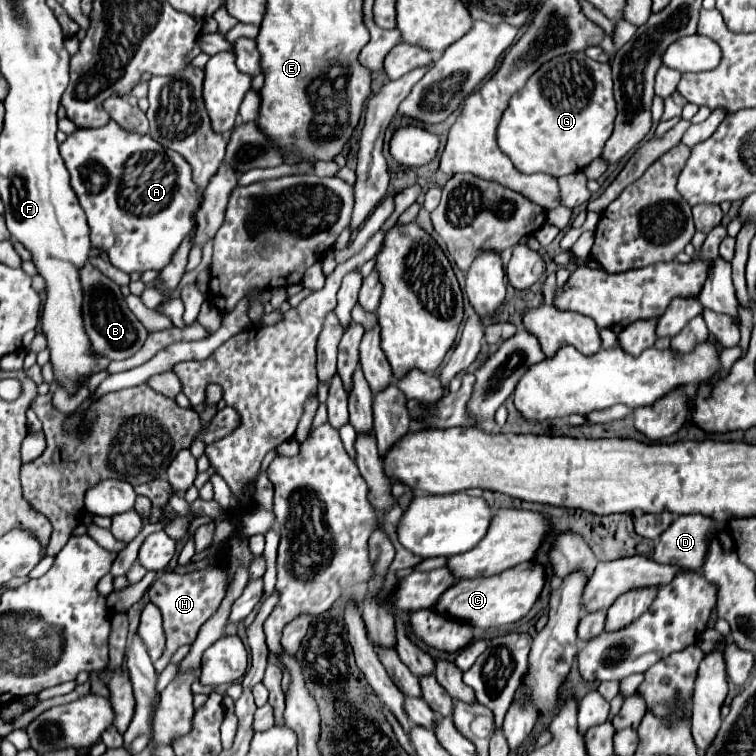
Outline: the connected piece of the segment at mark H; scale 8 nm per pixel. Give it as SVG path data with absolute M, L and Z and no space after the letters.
M221 565L205 569L205 571L195 571L189 575L163 573L155 579L155 583L149 589L149 599L153 603L157 603L159 611L163 613L163 627L165 627L165 635L167 635L167 651L159 661L155 661L157 673L161 673L167 667L169 657L181 645L193 643L201 623L205 623L205 619L209 619L209 615L213 615L213 611L217 611L217 607L221 605L227 583L229 583L229 573Z

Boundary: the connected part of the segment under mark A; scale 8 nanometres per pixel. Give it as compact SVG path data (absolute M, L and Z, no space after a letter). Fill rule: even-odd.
M113 119L95 129L77 129L61 143L61 157L65 161L67 171L71 173L71 187L83 207L89 223L91 245L103 249L109 255L109 261L125 271L147 271L147 269L163 269L173 259L177 247L195 227L195 211L203 195L193 183L191 167L185 163L181 155L161 147L151 135L139 135L125 131ZM93 165L99 165L103 173L97 173Z

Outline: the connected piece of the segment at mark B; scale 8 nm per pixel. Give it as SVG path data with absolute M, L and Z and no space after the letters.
M85 263L85 267L81 269L81 289L83 289L83 325L85 333L89 335L93 351L117 361L141 349L143 341L147 339L147 329L127 307L119 285L105 277L101 271L97 271L91 263Z

